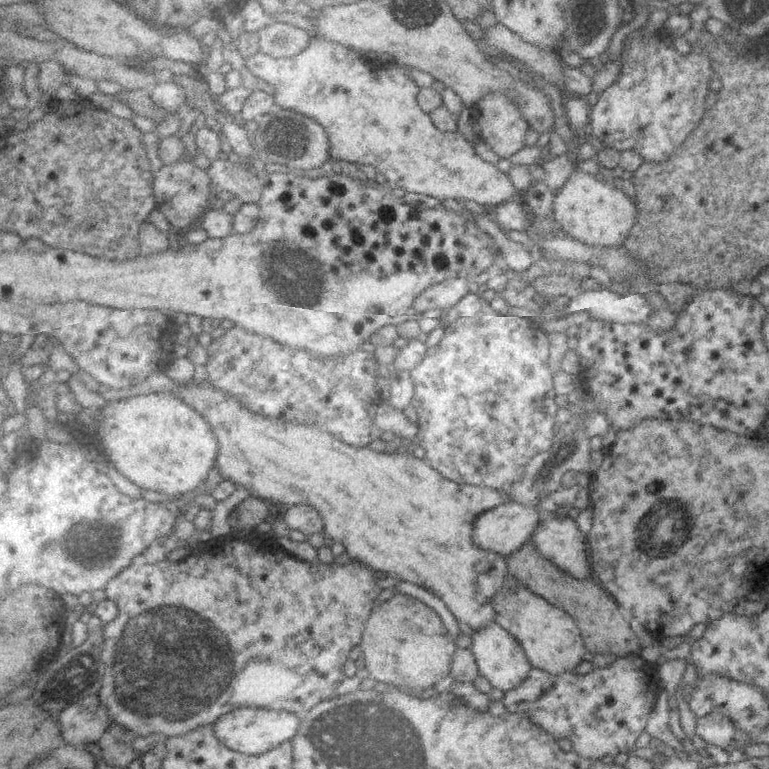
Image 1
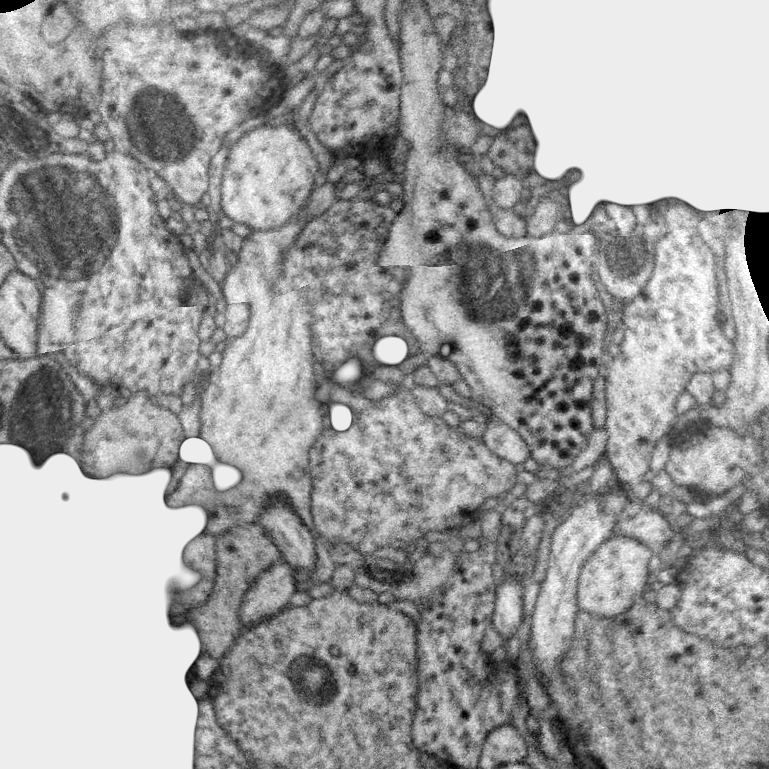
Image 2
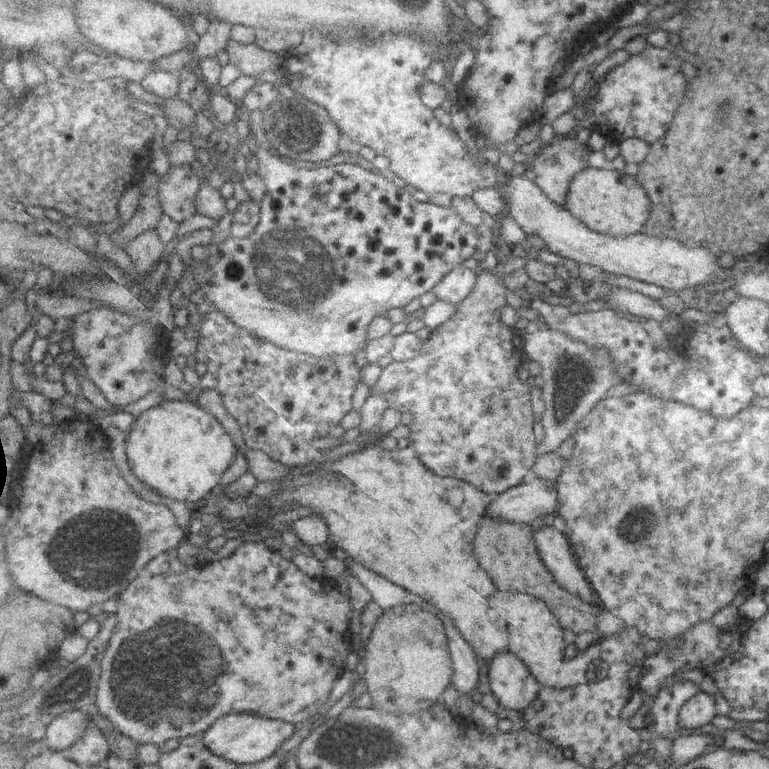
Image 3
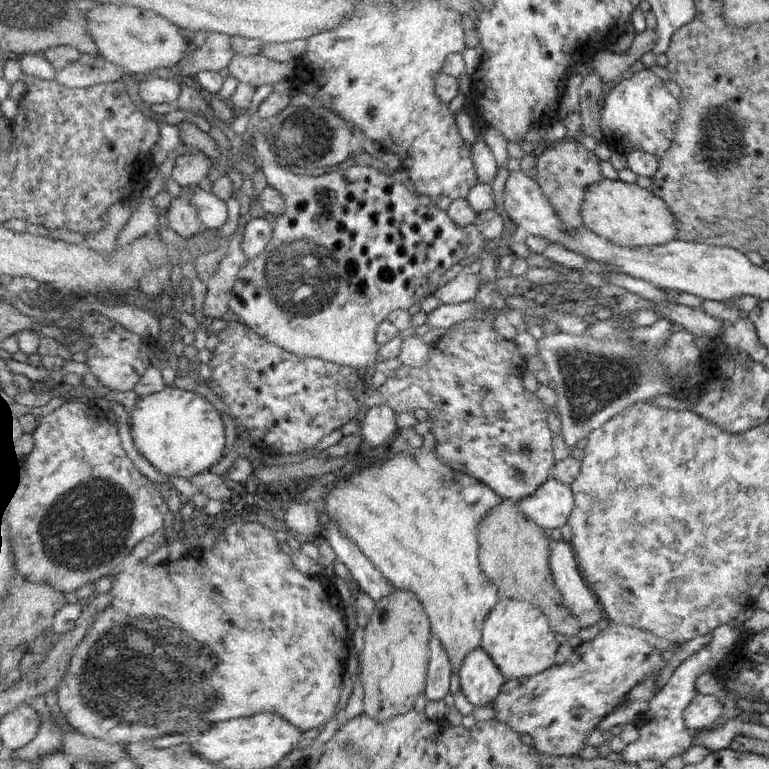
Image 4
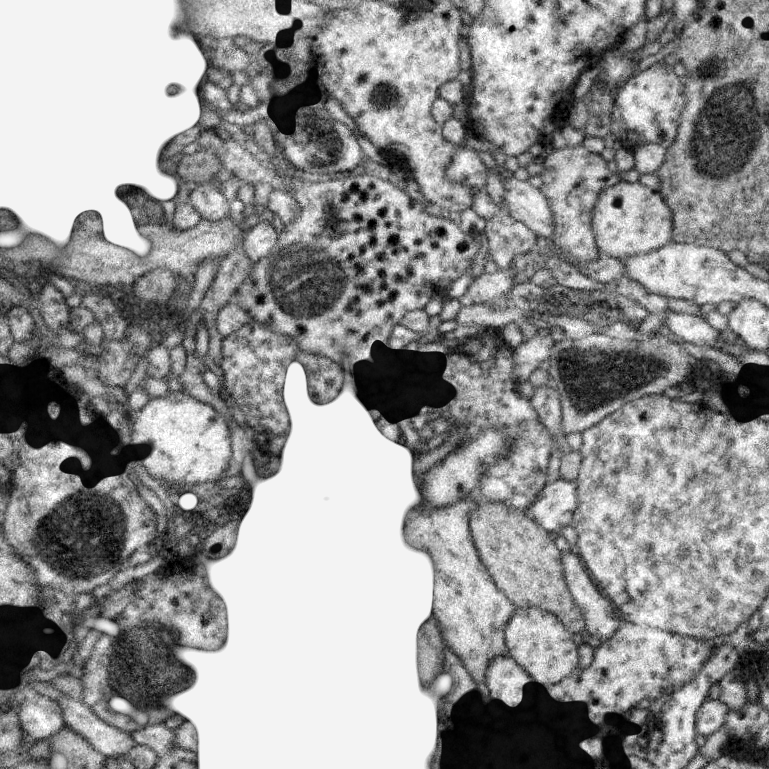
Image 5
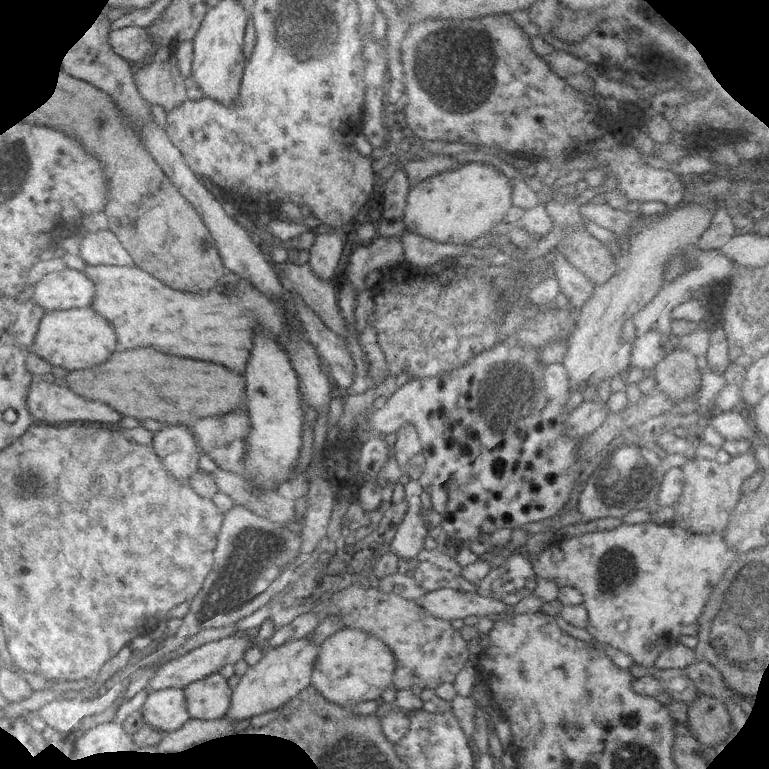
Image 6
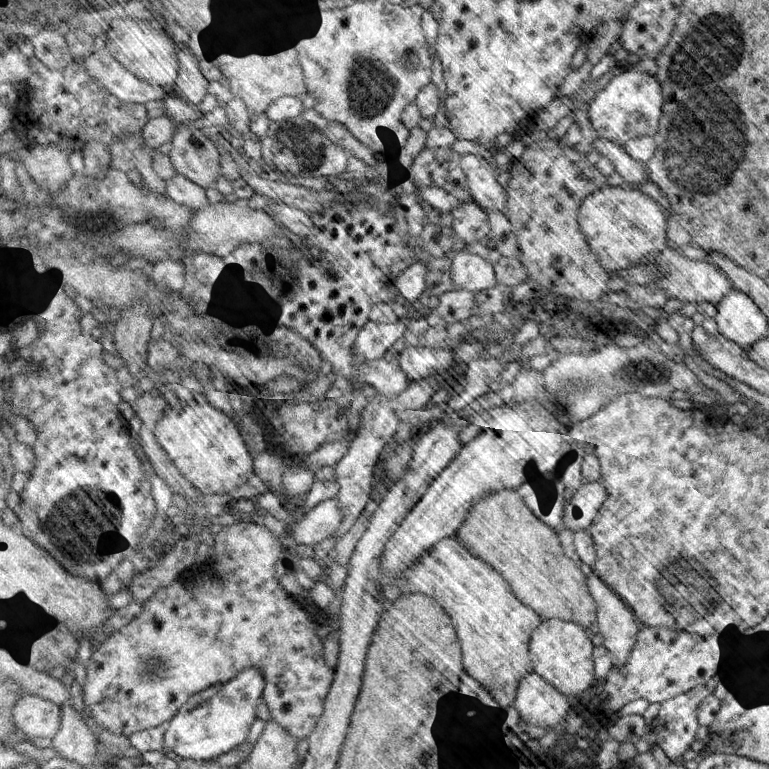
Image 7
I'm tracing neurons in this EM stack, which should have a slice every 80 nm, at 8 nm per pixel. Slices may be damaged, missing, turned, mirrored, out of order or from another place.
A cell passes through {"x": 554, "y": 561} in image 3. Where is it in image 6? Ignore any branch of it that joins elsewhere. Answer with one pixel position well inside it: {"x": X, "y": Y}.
{"x": 49, "y": 402}

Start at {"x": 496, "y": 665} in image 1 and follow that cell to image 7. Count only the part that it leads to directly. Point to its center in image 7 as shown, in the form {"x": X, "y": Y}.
{"x": 540, "y": 703}

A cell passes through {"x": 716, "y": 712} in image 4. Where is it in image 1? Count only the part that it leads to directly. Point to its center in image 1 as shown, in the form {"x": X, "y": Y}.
{"x": 718, "y": 730}

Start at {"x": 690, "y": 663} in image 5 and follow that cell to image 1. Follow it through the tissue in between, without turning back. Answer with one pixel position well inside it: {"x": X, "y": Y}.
{"x": 603, "y": 714}

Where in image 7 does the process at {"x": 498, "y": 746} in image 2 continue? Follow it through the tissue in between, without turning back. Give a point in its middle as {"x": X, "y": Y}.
{"x": 739, "y": 319}

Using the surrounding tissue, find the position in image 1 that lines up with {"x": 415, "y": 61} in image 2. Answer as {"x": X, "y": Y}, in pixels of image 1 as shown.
{"x": 71, "y": 285}

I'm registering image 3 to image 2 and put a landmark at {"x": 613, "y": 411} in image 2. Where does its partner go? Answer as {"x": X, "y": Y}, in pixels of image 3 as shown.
{"x": 437, "y": 181}

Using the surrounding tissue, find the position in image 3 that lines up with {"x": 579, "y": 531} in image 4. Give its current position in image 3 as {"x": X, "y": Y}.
{"x": 571, "y": 522}

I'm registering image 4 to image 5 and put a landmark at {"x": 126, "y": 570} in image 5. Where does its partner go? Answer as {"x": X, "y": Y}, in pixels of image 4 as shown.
{"x": 126, "y": 563}

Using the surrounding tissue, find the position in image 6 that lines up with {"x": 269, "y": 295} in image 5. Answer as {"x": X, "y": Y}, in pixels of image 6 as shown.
{"x": 517, "y": 357}

